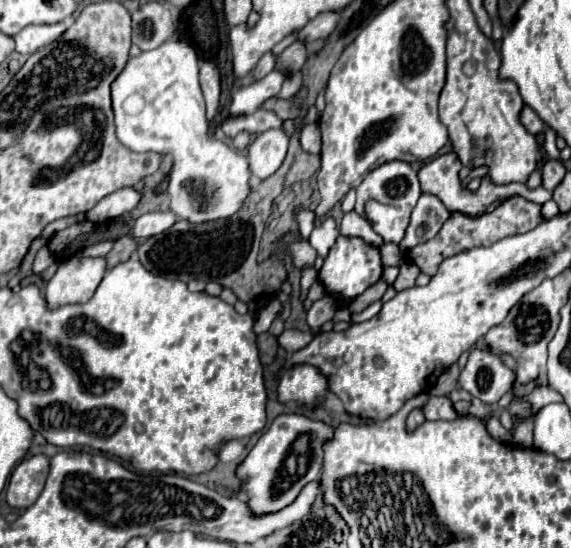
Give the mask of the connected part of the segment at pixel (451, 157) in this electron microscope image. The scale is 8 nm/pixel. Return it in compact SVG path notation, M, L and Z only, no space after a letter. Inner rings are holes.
M449 152L449 154L443 154L443 156L437 156L433 158L431 162L427 162L421 170L419 170L419 182L421 182L421 190L427 192L427 194L433 194L437 196L445 206L447 210L459 210L459 212L467 212L471 216L477 216L477 214L483 214L495 200L503 200L503 198L511 198L515 194L531 200L531 202L537 202L537 204L545 204L547 200L551 200L551 192L545 190L543 186L535 188L535 190L529 190L525 184L521 182L511 182L510 184L495 185L487 177L483 177L479 190L471 192L467 188L463 188L461 180L459 180L459 170L461 170L461 162L457 158L455 152Z

